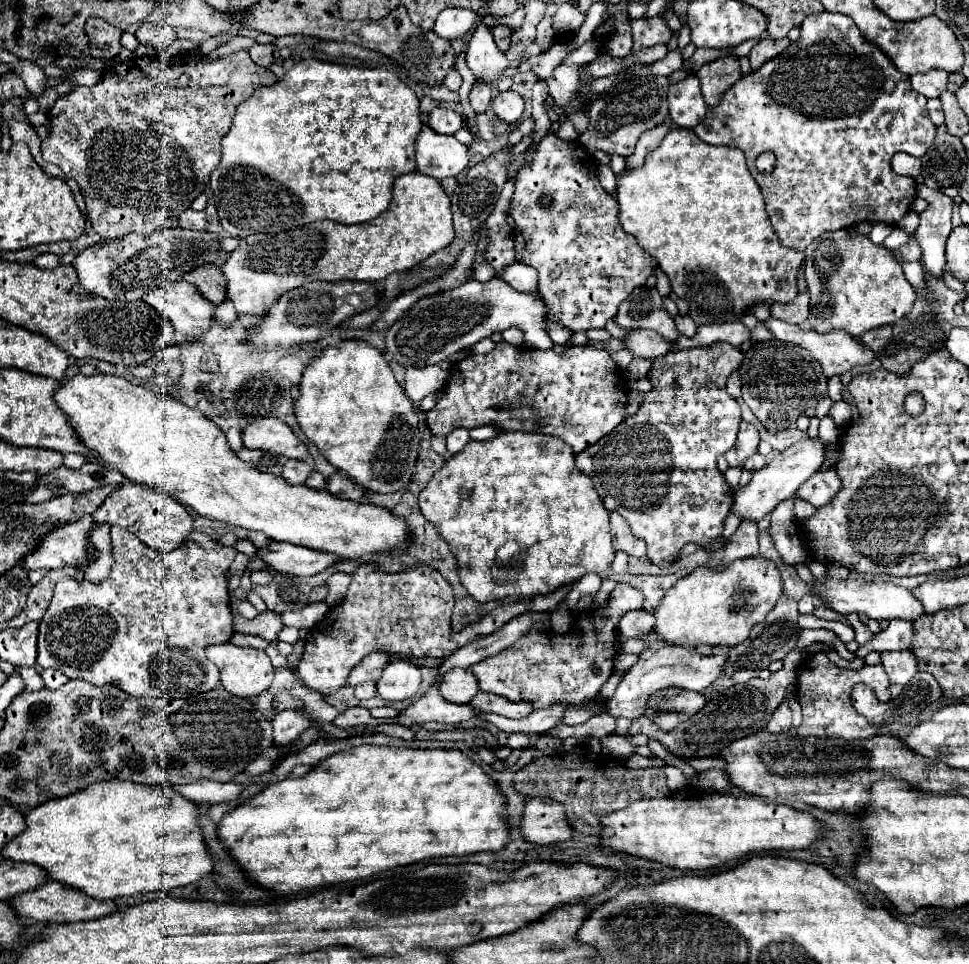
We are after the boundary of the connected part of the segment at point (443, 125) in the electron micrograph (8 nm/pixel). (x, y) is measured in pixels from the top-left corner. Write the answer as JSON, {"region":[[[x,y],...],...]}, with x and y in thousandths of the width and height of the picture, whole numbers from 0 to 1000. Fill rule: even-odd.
{"region":[[[451,110],[441,120],[441,127],[447,135],[451,135],[455,139],[470,139],[478,131],[478,122],[470,114],[463,114],[463,112],[457,112],[457,110]]]}

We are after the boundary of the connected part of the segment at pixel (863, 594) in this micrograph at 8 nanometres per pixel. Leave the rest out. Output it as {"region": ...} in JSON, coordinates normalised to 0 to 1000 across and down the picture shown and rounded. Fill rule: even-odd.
{"region":[[[853,598],[853,602],[849,606],[841,604],[841,610],[843,610],[843,616],[847,620],[851,620],[862,635],[868,635],[868,637],[880,635],[880,637],[891,637],[901,643],[922,643],[922,641],[946,643],[955,637],[948,622],[944,622],[944,618],[940,618],[940,612],[924,608],[920,604],[895,604],[891,600],[862,602],[862,600]]]}

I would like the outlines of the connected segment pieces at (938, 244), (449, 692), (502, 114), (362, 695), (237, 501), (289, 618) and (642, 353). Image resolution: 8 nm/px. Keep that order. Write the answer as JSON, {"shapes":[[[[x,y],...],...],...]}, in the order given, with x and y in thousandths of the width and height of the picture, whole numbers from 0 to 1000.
{"shapes":[[[[946,193],[946,203],[948,205],[955,205],[959,210],[957,218],[950,224],[950,230],[946,234],[946,239],[942,243],[936,243],[932,237],[922,237],[922,241],[915,245],[915,249],[911,251],[913,257],[922,259],[922,253],[934,253],[938,249],[946,251],[950,261],[953,261],[953,268],[950,268],[950,274],[955,274],[955,280],[965,286],[965,288],[971,288],[973,282],[975,282],[975,251],[977,251],[977,245],[981,241],[981,214],[983,214],[983,207],[971,199],[965,199],[957,193]]],[[[467,693],[457,699],[457,705],[453,705],[453,718],[463,728],[482,730],[494,718],[494,712],[484,695]]],[[[529,93],[515,95],[511,106],[509,106],[509,116],[513,118],[513,122],[517,122],[523,129],[534,127],[540,120],[540,112],[542,112],[540,100],[529,95]]],[[[377,707],[377,710],[370,710],[370,712],[366,712],[366,724],[370,724],[370,726],[385,724],[387,720],[389,720],[387,707]]],[[[96,388],[96,390],[75,390],[57,405],[59,421],[69,429],[73,444],[79,448],[84,461],[92,465],[100,477],[125,490],[129,496],[150,502],[156,506],[166,506],[166,510],[176,512],[189,525],[197,527],[205,535],[228,539],[253,550],[269,550],[273,556],[286,562],[300,562],[333,573],[344,573],[350,581],[364,581],[385,573],[412,573],[422,564],[422,550],[416,539],[404,535],[401,529],[385,523],[352,519],[342,515],[337,508],[323,508],[317,504],[300,504],[290,494],[282,494],[265,488],[263,483],[247,477],[238,465],[234,465],[232,450],[214,436],[207,427],[185,419],[172,409],[160,409],[148,400],[137,400],[125,390]]],[[[323,624],[313,629],[307,635],[296,635],[292,637],[292,647],[294,649],[302,649],[302,651],[323,651],[335,637],[337,637],[340,629],[335,624]]],[[[653,342],[641,351],[653,371],[678,371],[690,365],[692,357],[674,342]]]]}

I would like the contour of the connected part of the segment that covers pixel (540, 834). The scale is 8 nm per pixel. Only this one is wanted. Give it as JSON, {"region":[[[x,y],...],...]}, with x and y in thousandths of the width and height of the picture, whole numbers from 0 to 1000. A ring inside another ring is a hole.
{"region":[[[544,830],[538,859],[542,871],[550,876],[585,873],[591,867],[591,859],[585,855],[583,838],[575,830]]]}

